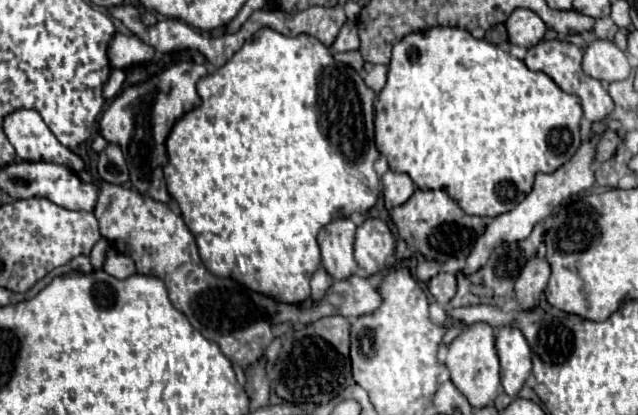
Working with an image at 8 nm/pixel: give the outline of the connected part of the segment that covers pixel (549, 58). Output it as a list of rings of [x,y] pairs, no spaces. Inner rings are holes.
[[[555,39],[555,41],[541,41],[539,45],[531,47],[523,61],[531,71],[543,71],[545,75],[549,75],[565,93],[577,95],[583,105],[583,117],[593,123],[593,121],[605,119],[613,111],[613,99],[609,97],[609,93],[601,87],[601,83],[597,79],[593,79],[581,71],[581,57],[583,57],[583,49],[575,47],[573,43]]]

